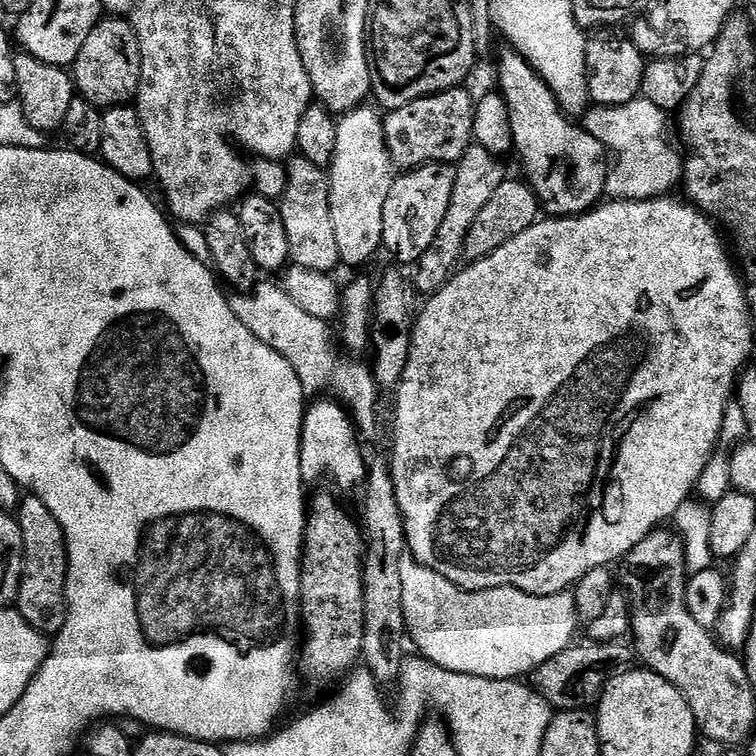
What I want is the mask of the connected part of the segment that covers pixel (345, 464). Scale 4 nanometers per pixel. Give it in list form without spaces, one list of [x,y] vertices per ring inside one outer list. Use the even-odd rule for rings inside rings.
[[[320,398],[313,404],[316,405],[313,408],[311,405],[305,411],[300,435],[300,457],[305,481],[312,485],[329,476],[340,488],[359,489],[366,479],[366,459],[347,407],[332,398]]]

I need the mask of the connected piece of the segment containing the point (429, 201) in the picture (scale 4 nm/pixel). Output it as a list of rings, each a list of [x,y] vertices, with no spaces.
[[[443,162],[424,164],[397,175],[390,186],[390,195],[386,197],[386,210],[382,210],[383,251],[389,252],[400,264],[415,265],[417,260],[430,250],[442,218],[450,206],[450,194],[454,194],[456,169]]]

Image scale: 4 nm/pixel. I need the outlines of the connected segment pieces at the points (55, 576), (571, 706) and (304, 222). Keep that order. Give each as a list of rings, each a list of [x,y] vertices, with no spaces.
[[[31,494],[21,499],[18,519],[22,526],[22,542],[24,543],[24,573],[14,608],[30,627],[40,632],[41,636],[54,638],[62,630],[68,617],[68,547],[64,531],[58,518],[54,518],[54,514],[46,510],[46,502],[42,502],[42,498]]]
[[[595,642],[573,643],[562,654],[554,654],[550,662],[542,662],[531,673],[530,684],[549,708],[566,710],[592,710],[599,705],[600,695],[619,672],[627,672],[633,667],[634,652],[627,643],[597,644]]]
[[[299,154],[293,155],[287,161],[286,171],[288,184],[284,187],[279,197],[280,213],[282,214],[282,226],[286,228],[286,242],[290,244],[289,261],[295,267],[302,270],[314,270],[315,272],[335,273],[341,267],[338,254],[338,241],[334,238],[334,222],[330,222],[330,194],[328,193],[329,173],[325,169],[314,166],[306,157]]]

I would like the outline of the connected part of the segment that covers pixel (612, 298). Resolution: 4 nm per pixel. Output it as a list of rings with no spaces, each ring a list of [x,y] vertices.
[[[666,195],[659,196],[657,200],[608,200],[597,204],[591,212],[584,212],[581,216],[537,219],[535,224],[522,230],[518,238],[510,238],[506,246],[494,250],[494,254],[481,260],[471,261],[464,266],[468,268],[461,267],[447,284],[443,284],[439,290],[427,297],[425,304],[428,305],[419,309],[416,325],[412,331],[410,358],[406,362],[406,370],[400,379],[399,388],[394,392],[396,421],[392,424],[392,456],[390,455],[394,490],[398,494],[398,506],[402,510],[404,519],[406,548],[416,563],[434,570],[434,574],[442,574],[442,578],[446,578],[451,584],[466,592],[485,592],[488,588],[517,588],[531,596],[549,596],[567,592],[582,577],[590,574],[590,570],[615,565],[615,560],[616,563],[623,561],[635,544],[642,542],[642,538],[657,531],[663,525],[660,524],[663,520],[671,521],[675,517],[678,506],[682,506],[682,502],[689,500],[696,492],[696,484],[719,442],[722,414],[726,410],[728,401],[733,399],[738,377],[746,368],[744,363],[752,356],[753,317],[748,310],[745,285],[734,267],[734,260],[729,249],[726,244],[726,249],[724,249],[724,244],[720,241],[721,233],[717,225],[699,208],[693,208],[683,199],[680,199],[681,201],[672,199],[671,195]]]

